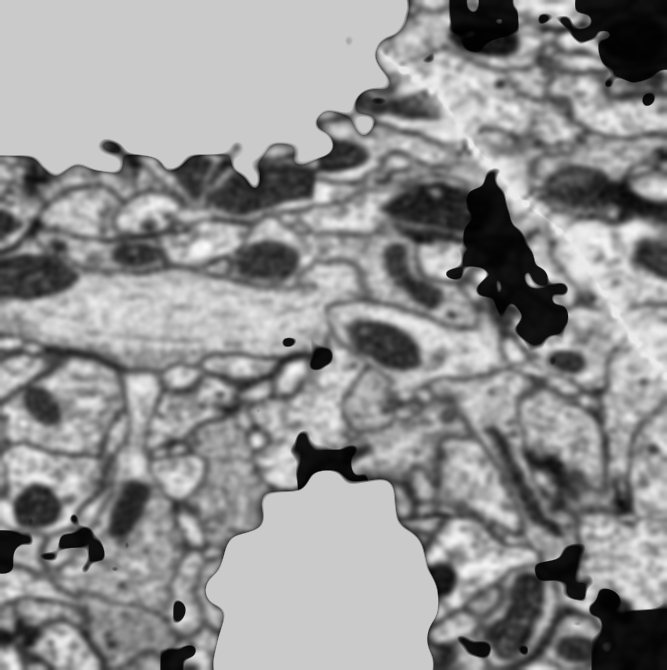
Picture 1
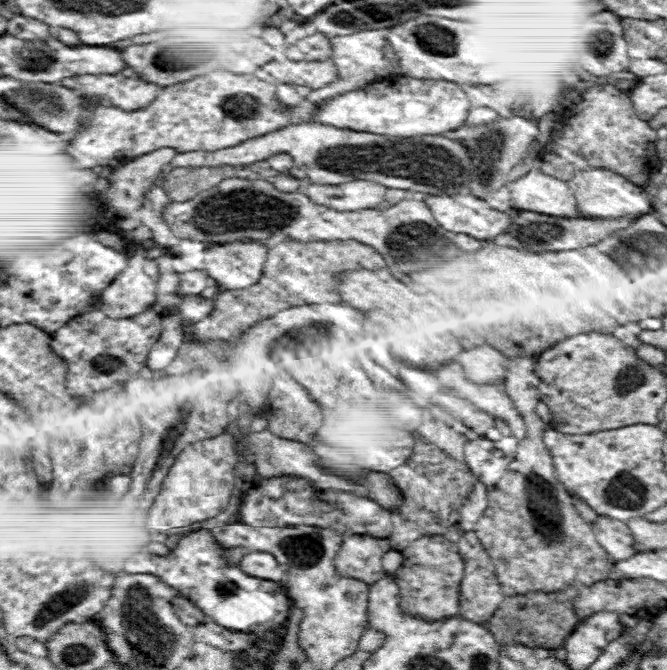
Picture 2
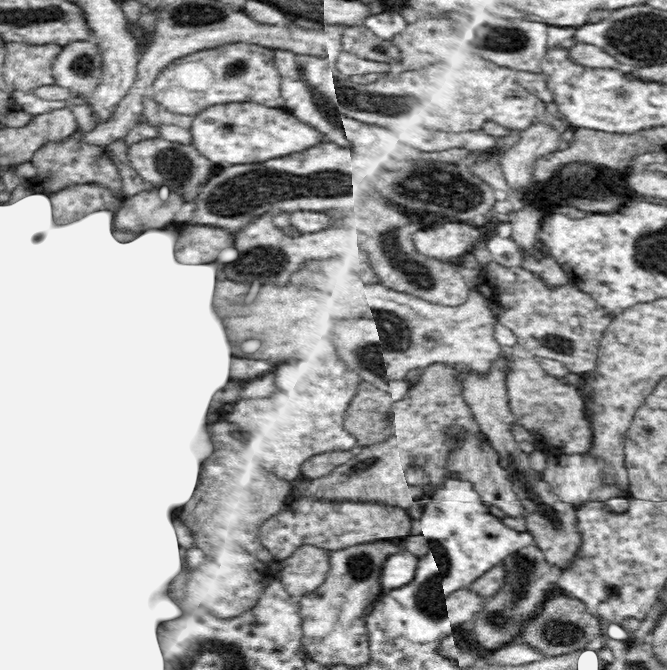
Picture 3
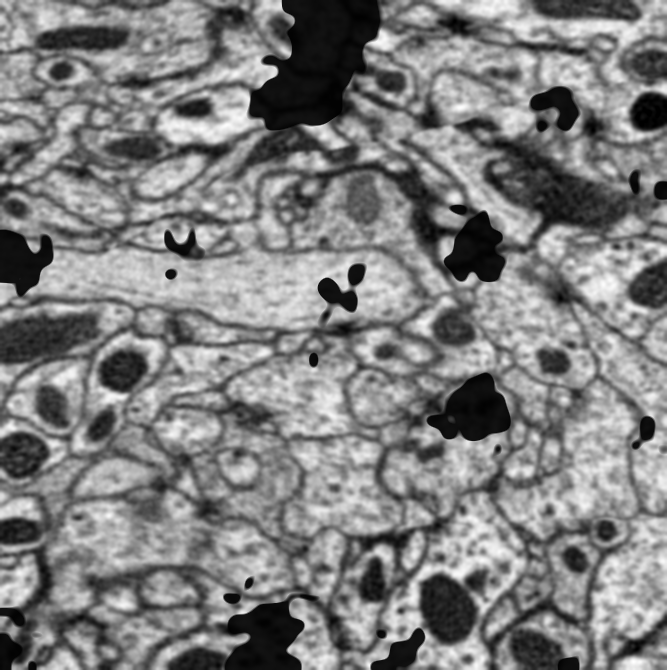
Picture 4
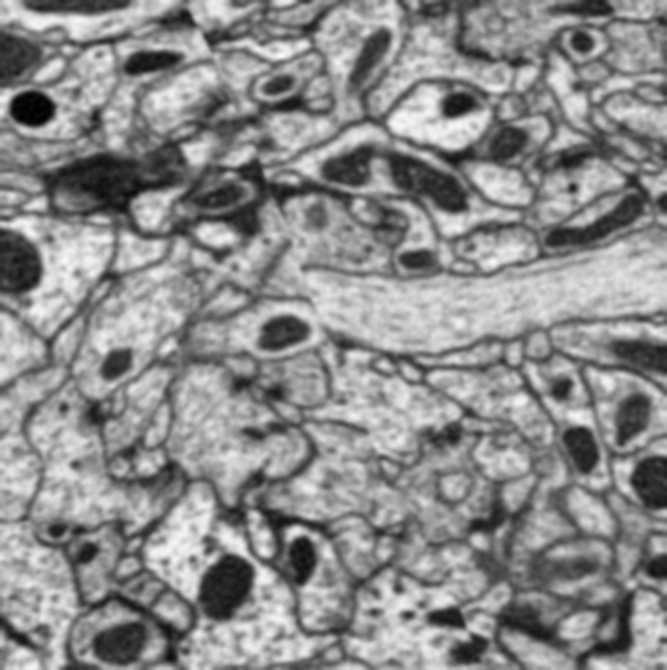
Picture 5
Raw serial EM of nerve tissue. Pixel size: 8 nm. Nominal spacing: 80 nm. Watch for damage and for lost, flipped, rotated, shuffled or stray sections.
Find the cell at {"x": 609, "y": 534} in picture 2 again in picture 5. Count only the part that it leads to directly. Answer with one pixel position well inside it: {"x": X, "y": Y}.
{"x": 591, "y": 515}

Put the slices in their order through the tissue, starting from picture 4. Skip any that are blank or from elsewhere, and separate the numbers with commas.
4, 5, 3, 1, 2

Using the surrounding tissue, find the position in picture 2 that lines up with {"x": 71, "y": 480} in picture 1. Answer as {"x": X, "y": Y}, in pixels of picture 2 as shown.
{"x": 595, "y": 461}

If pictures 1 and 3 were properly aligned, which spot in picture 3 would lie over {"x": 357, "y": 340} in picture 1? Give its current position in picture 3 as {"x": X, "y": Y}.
{"x": 359, "y": 357}

